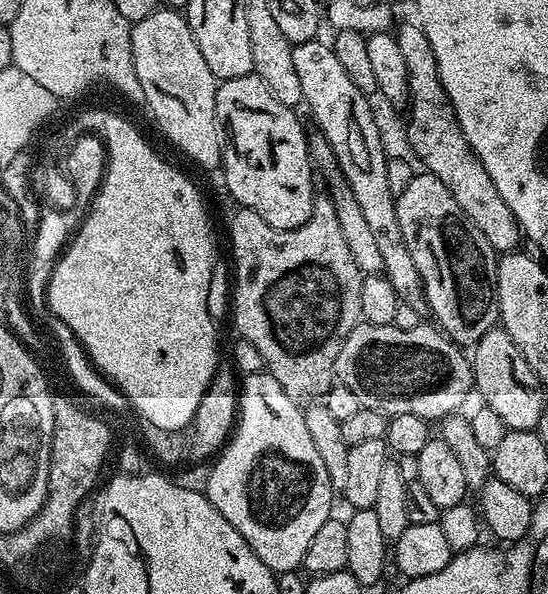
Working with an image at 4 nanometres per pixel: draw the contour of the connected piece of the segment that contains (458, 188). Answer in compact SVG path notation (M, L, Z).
M411 21L397 30L395 39L401 48L405 68L409 70L409 92L411 93L409 111L411 110L411 115L407 118L407 142L411 145L412 152L423 161L422 169L426 173L437 176L437 180L441 180L441 184L445 184L445 188L449 188L453 200L457 200L463 215L473 224L473 228L477 228L477 232L481 232L481 236L485 236L485 240L489 240L489 244L494 250L497 252L514 251L518 247L515 245L518 244L519 238L521 239L519 222L513 216L509 204L505 204L505 200L501 200L501 192L497 192L493 180L489 180L489 172L485 172L485 164L481 164L481 160L473 152L469 140L465 140L465 136L461 132L461 124L453 112L453 104L437 76L437 56L433 56L433 47L429 44L429 36L425 36L423 29Z

